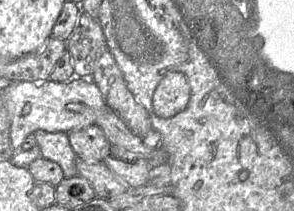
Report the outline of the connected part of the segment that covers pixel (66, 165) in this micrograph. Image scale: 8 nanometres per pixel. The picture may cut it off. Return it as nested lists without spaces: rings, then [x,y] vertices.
[[[37,130],[33,134],[40,147],[41,157],[56,162],[61,167],[64,178],[68,179],[77,175],[77,156],[66,132]]]

